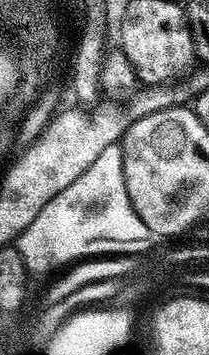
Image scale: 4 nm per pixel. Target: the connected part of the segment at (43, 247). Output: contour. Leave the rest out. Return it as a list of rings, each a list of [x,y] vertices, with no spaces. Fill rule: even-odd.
[[[121,143],[108,146],[108,150],[100,153],[100,158],[72,182],[72,186],[67,186],[36,214],[32,226],[24,230],[16,241],[16,247],[20,258],[24,258],[24,266],[31,277],[42,276],[45,272],[57,273],[75,262],[85,261],[87,258],[132,256],[138,253],[145,253],[151,247],[151,232],[141,220],[139,214],[133,208],[133,202],[129,200],[128,192],[125,190],[124,166],[122,165],[122,145]]]

